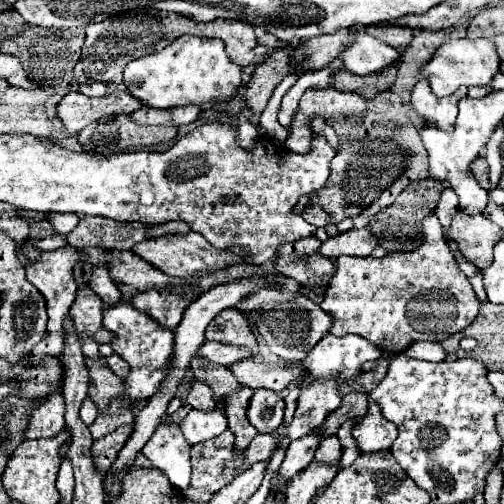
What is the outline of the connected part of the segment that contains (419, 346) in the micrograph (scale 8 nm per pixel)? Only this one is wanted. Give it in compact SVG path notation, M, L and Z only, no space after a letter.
M416 341L410 345L410 349L404 349L406 357L412 359L424 359L424 361L444 361L446 351L442 349L440 343L432 343L432 341Z

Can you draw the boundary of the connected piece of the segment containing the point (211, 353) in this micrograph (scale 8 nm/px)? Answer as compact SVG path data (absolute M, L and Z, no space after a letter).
M204 341L200 347L200 357L204 357L206 361L218 363L218 365L232 365L240 359L248 359L252 357L252 353L234 347L234 345L224 345L224 343L216 343L216 341Z

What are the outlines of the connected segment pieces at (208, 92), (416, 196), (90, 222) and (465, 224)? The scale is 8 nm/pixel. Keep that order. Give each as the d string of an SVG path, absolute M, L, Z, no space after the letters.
M182 35L160 53L130 61L124 67L124 85L132 97L148 107L168 109L178 105L206 103L228 105L242 85L242 69L228 59L220 39Z
M422 179L422 181L414 181L406 187L406 191L400 193L400 197L388 207L382 209L380 213L376 213L370 221L370 229L378 241L380 247L384 247L386 251L394 253L394 251L412 251L420 239L422 239L422 219L426 215L430 215L440 199L440 193L448 187L448 183L436 181L436 179Z
M82 217L78 227L74 231L70 231L66 235L66 239L68 239L68 245L72 245L76 249L84 249L84 245L106 247L106 249L132 249L136 243L150 237L152 227L154 225L146 225L140 221L116 221L116 219L108 219L108 217Z
M458 211L452 217L446 233L448 239L458 245L464 259L480 271L492 265L492 249L502 239L502 229L496 223L484 215L466 215L464 211Z

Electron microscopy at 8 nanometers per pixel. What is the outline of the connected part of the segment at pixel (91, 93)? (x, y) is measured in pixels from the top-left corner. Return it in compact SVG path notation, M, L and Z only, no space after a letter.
M82 83L80 84L80 92L87 97L103 97L107 95L106 83Z

